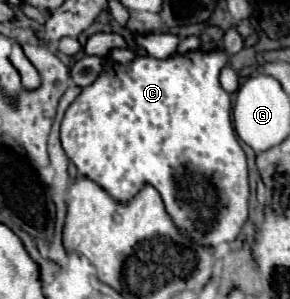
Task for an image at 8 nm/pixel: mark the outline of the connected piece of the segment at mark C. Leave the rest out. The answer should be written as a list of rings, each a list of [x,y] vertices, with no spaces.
[[[232,27],[224,35],[222,49],[216,49],[216,51],[200,51],[198,49],[198,51],[188,51],[184,55],[172,55],[172,57],[168,57],[164,61],[154,59],[150,55],[138,55],[138,59],[134,59],[128,65],[120,65],[120,63],[108,61],[104,65],[104,71],[98,75],[98,79],[90,87],[84,87],[84,91],[68,107],[68,111],[64,115],[64,121],[62,121],[62,131],[60,131],[62,147],[66,151],[66,155],[72,159],[72,163],[78,167],[78,173],[90,177],[94,183],[98,183],[102,189],[106,189],[116,201],[124,201],[124,203],[130,201],[142,189],[144,183],[152,183],[160,191],[160,195],[164,199],[164,205],[166,205],[166,211],[170,213],[170,217],[176,223],[176,227],[180,231],[184,231],[184,233],[188,233],[190,239],[194,239],[196,243],[214,245],[214,247],[218,247],[220,243],[234,241],[238,237],[238,233],[242,231],[244,221],[248,219],[248,197],[250,197],[248,165],[246,165],[246,155],[244,155],[242,147],[238,145],[236,131],[232,127],[232,119],[230,119],[232,117],[232,101],[230,101],[230,95],[220,87],[218,75],[220,75],[220,69],[224,65],[228,65],[230,57],[236,55],[242,47],[244,47],[244,41],[242,41],[240,33]]]

